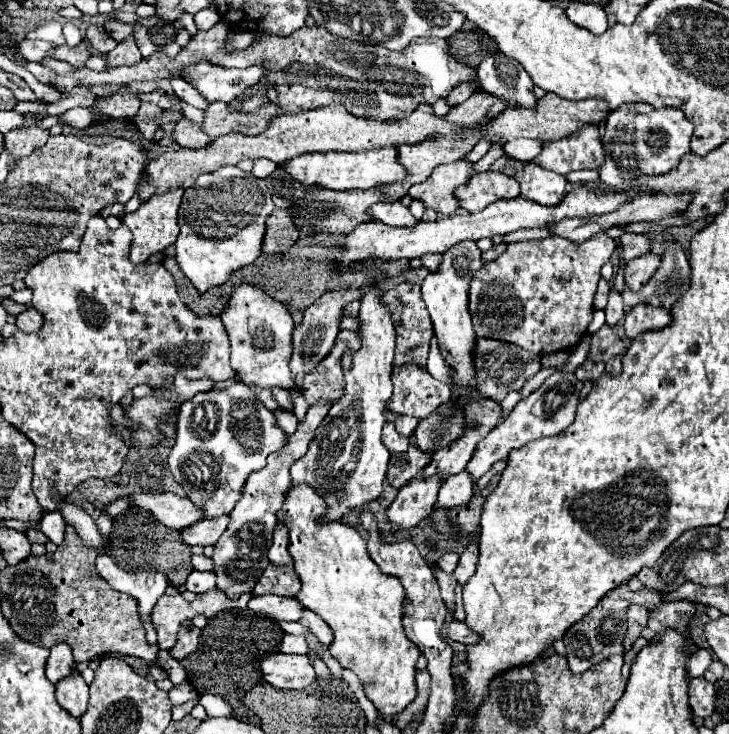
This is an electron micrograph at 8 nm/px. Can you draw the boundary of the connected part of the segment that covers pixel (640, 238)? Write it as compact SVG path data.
M627 233L619 239L623 251L619 255L619 261L631 261L631 259L637 259L641 255L645 255L649 251L649 239L645 235L633 235L633 233Z

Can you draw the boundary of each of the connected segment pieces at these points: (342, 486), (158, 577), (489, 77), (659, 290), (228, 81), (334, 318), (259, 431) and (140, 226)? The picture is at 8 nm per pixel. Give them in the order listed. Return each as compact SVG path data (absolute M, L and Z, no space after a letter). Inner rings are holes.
M365 285L361 289L365 291L359 311L359 337L363 347L353 357L345 355L343 359L343 373L347 381L345 397L329 409L325 421L321 421L313 441L309 443L309 451L291 467L293 483L307 483L325 499L325 519L331 521L379 499L391 457L381 443L381 429L389 423L385 411L389 397L393 395L391 363L395 351L395 327L389 309L381 305L381 291L377 285Z
M99 555L97 557L97 571L99 575L117 591L129 593L131 597L137 599L141 621L147 631L147 641L157 643L157 635L151 623L151 609L157 603L157 599L165 593L169 587L167 577L157 571L125 571L113 563L109 555Z
M501 51L489 55L477 67L477 77L483 89L493 97L505 99L507 107L523 105L523 109L533 109L533 105L537 105L531 77L517 61L505 57Z
M663 229L661 237L667 245L661 253L661 265L657 273L653 273L653 277L639 291L625 289L621 293L625 305L653 305L671 309L687 293L691 283L691 267L687 255L671 231Z
M203 61L195 65L187 75L189 75L187 81L195 89L199 89L199 93L207 101L231 103L233 99L237 99L241 91L259 83L259 79L265 75L265 67L253 65L247 69L225 69Z
M339 287L339 289L327 291L325 295L321 295L321 299L317 299L315 305L311 305L305 311L303 323L299 327L295 327L295 331L293 331L293 357L291 357L291 363L289 363L291 373L297 381L297 387L303 385L303 377L307 373L311 373L321 363L321 359L331 351L335 337L339 333L339 323L343 319L343 311L355 299L361 299L361 289Z
M229 387L197 393L181 407L177 419L177 439L169 453L169 471L185 489L187 497L201 507L205 519L229 515L233 505L241 499L241 489L249 473L261 469L269 453L285 445L287 433L277 429L273 413L259 413L259 409L263 407L257 397L231 397ZM249 409L255 409L255 413L247 413ZM203 453L209 453L213 459L201 459Z
M173 189L165 195L153 195L145 205L141 205L135 213L127 213L123 217L123 223L131 229L133 233L133 243L131 243L131 261L133 263L143 263L151 255L167 249L169 245L175 243L179 235L179 225L177 225L177 211L181 203L181 189Z

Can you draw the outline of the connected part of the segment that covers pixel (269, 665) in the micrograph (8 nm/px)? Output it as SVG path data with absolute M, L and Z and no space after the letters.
M273 653L261 661L261 677L265 683L277 689L303 689L313 685L315 669L307 655L285 655Z

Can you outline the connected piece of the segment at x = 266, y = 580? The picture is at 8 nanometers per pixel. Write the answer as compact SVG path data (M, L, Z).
M269 565L251 593L255 597L267 595L267 593L295 597L299 589L301 589L301 581L299 581L297 573L293 571L293 567L273 567L273 565Z

